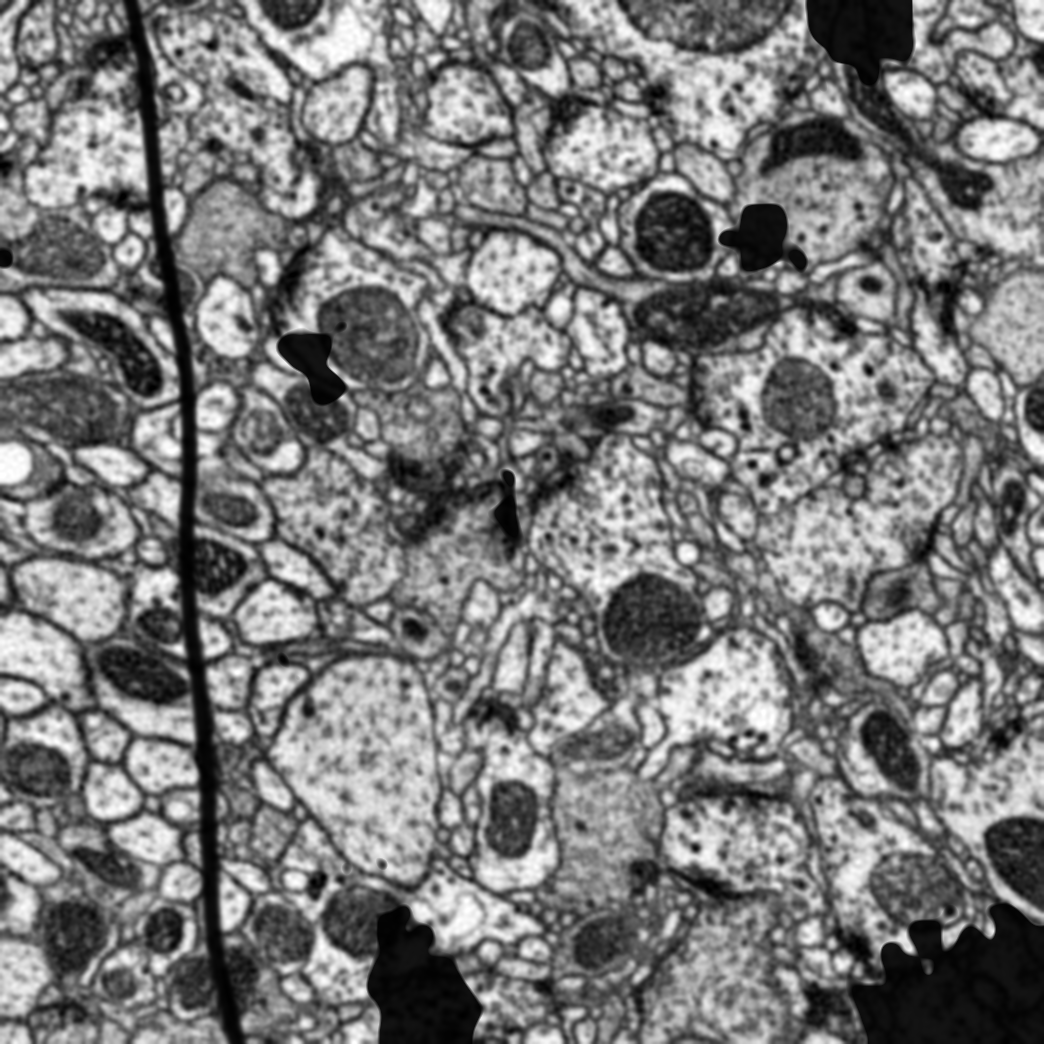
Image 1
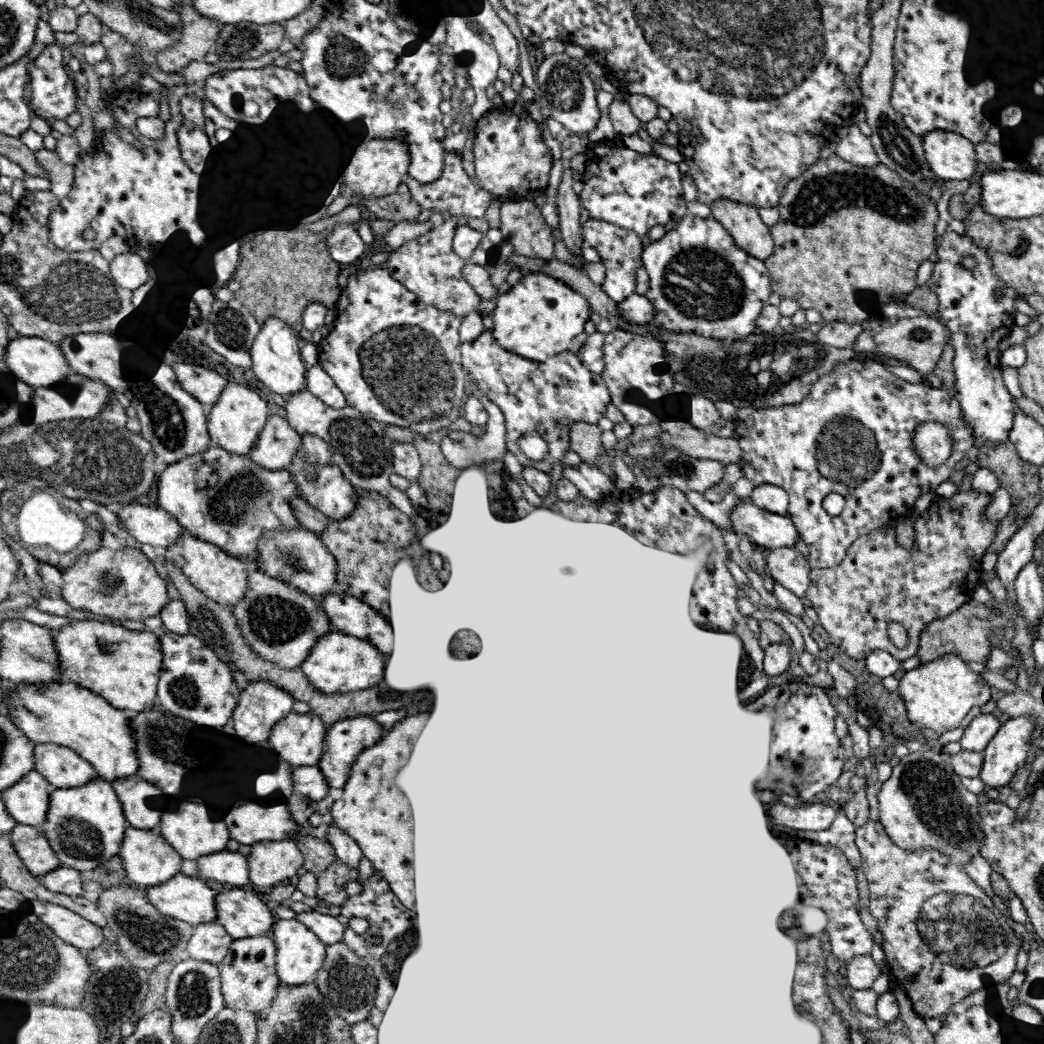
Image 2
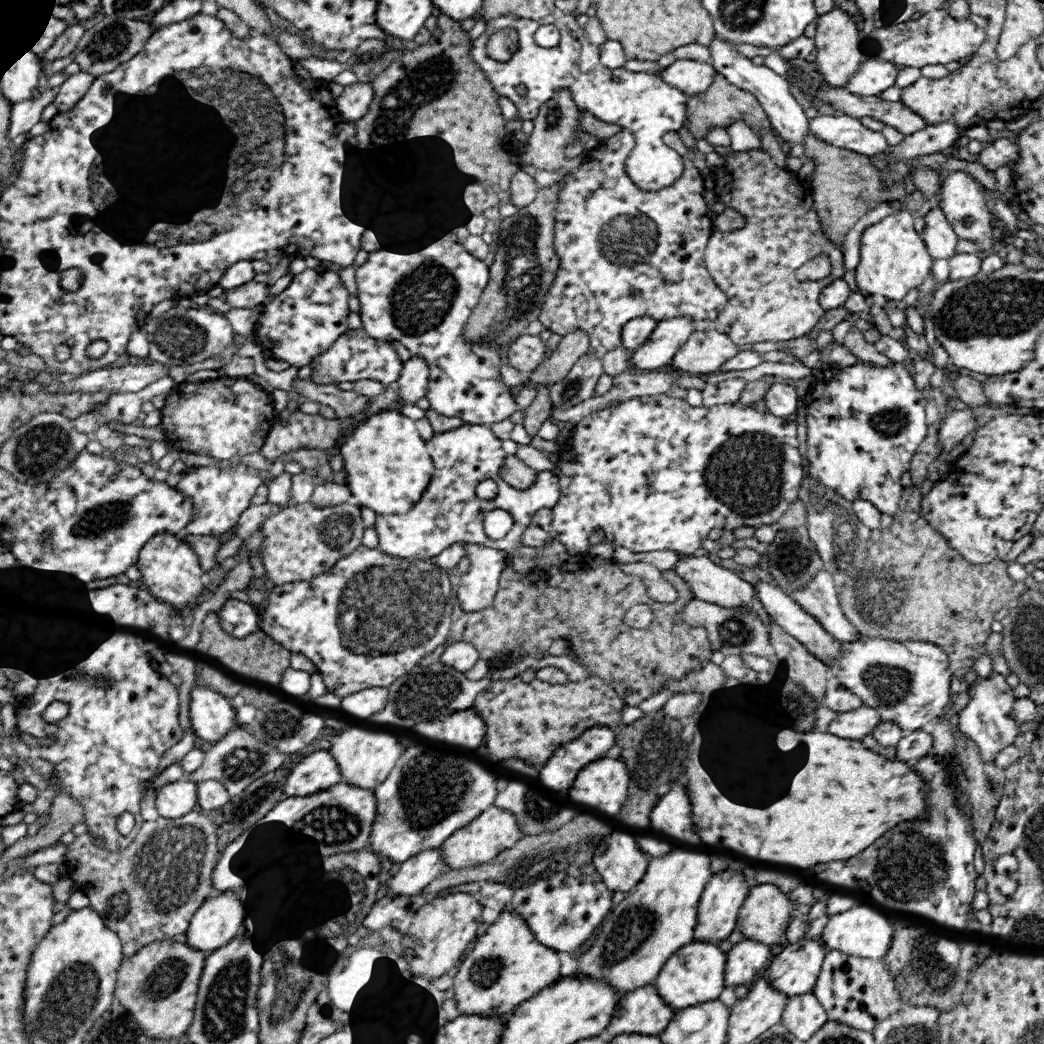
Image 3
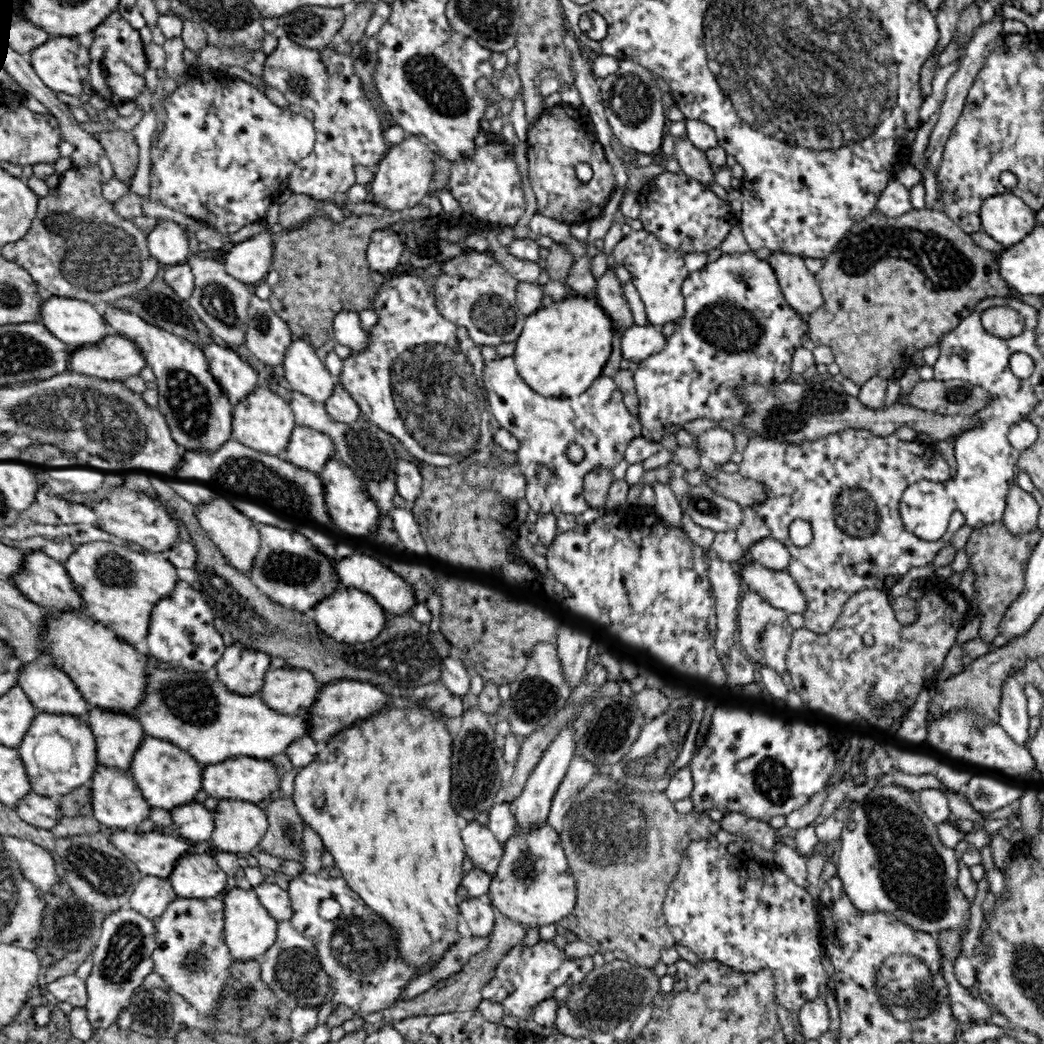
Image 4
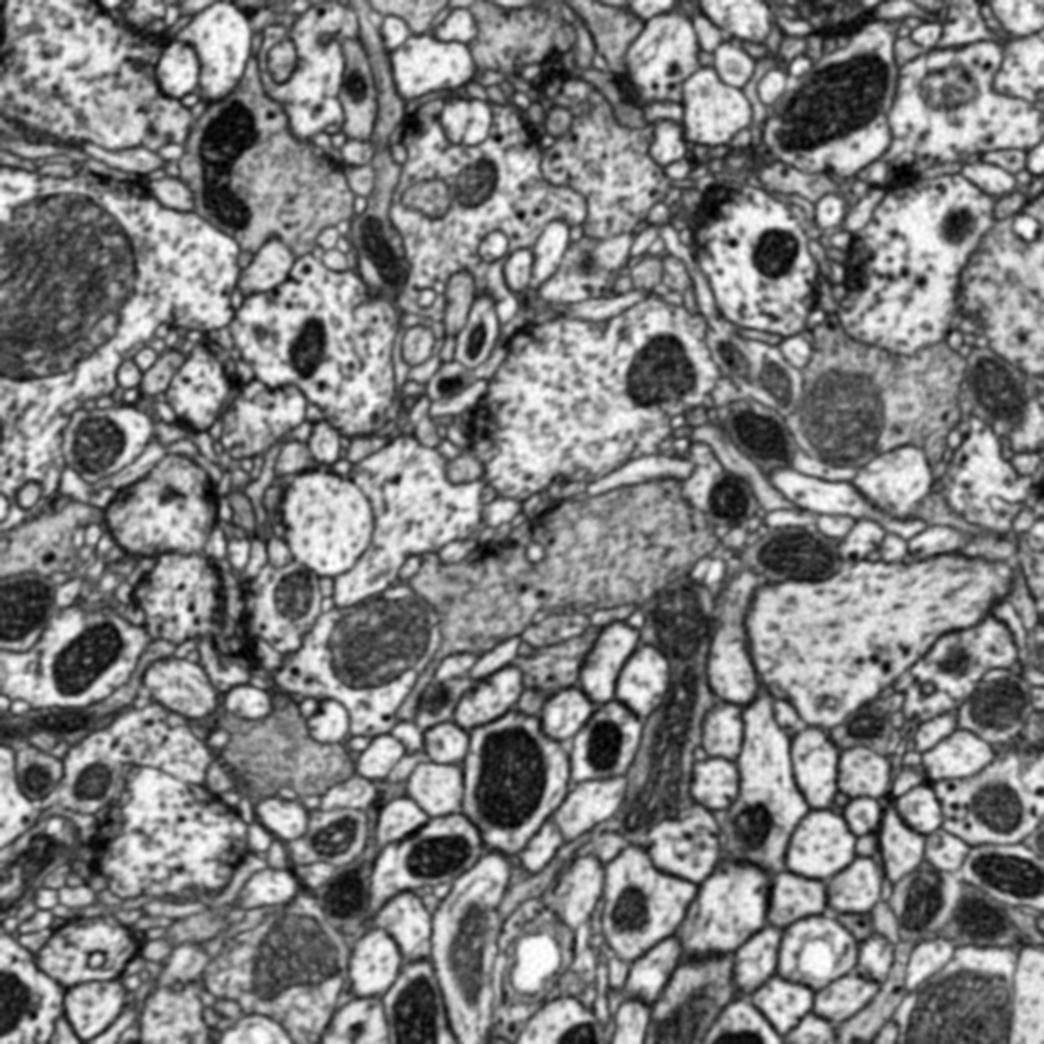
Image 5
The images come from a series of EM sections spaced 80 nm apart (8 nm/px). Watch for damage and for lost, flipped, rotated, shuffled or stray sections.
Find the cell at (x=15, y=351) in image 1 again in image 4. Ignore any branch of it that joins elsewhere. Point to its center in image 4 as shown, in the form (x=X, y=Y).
(x=115, y=359)

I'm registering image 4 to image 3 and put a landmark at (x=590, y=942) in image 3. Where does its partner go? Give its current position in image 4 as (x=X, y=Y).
(x=160, y=660)

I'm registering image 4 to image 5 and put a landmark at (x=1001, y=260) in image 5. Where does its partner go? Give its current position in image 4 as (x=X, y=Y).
(x=743, y=1017)

